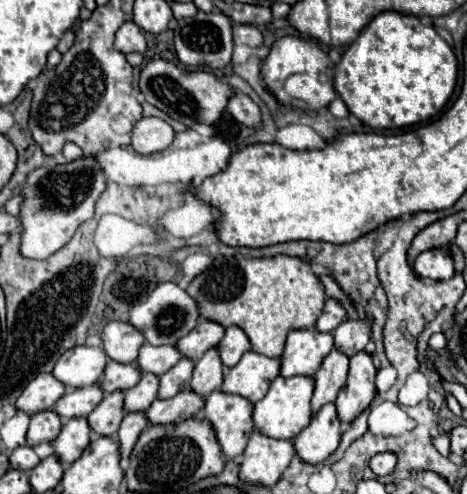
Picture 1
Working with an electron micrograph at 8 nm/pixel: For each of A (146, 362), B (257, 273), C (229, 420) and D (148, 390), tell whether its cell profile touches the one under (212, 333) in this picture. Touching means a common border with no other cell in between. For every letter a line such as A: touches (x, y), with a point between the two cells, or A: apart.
A: touches (178, 350)
B: touches (213, 321)
C: apart
D: apart

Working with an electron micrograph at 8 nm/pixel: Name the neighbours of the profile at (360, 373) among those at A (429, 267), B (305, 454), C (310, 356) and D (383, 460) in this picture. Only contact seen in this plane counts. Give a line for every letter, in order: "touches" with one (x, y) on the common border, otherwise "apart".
A: apart
B: touches (337, 412)
C: apart
D: apart

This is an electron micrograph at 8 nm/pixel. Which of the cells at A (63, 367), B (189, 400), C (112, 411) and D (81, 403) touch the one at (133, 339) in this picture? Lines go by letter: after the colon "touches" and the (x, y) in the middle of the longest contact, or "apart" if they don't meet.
A: touches (104, 352)
B: apart
C: apart
D: apart

